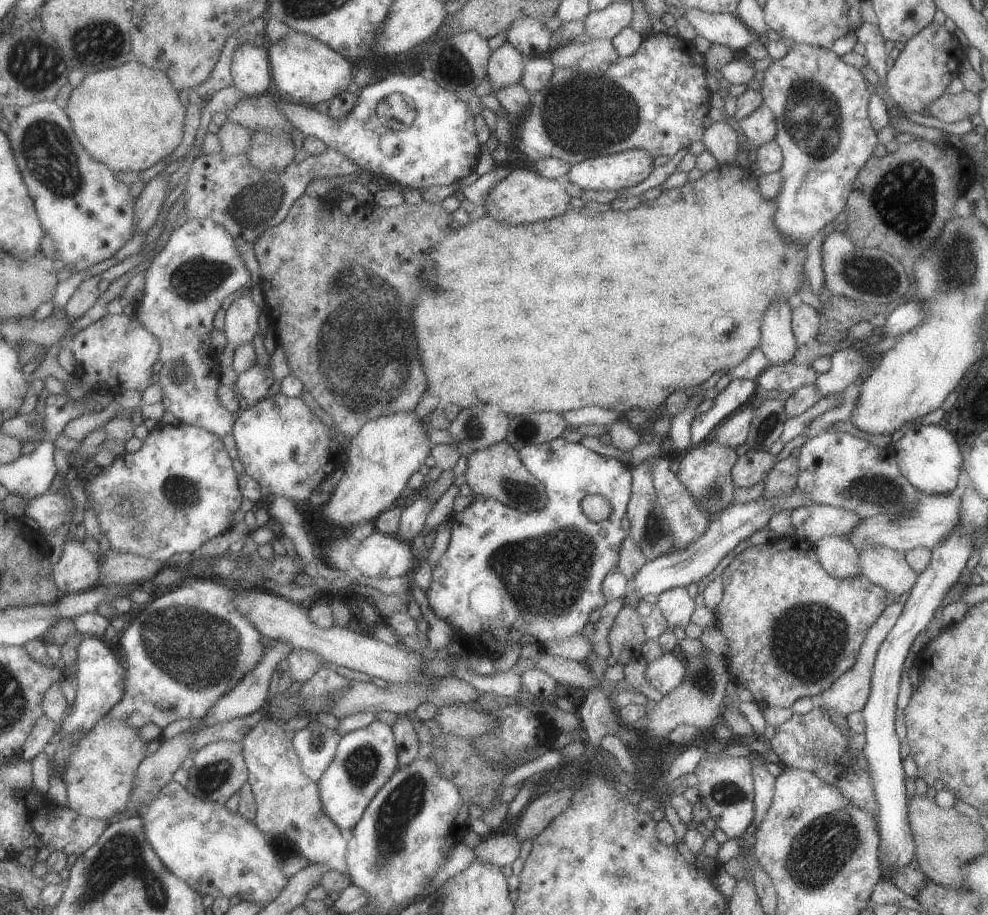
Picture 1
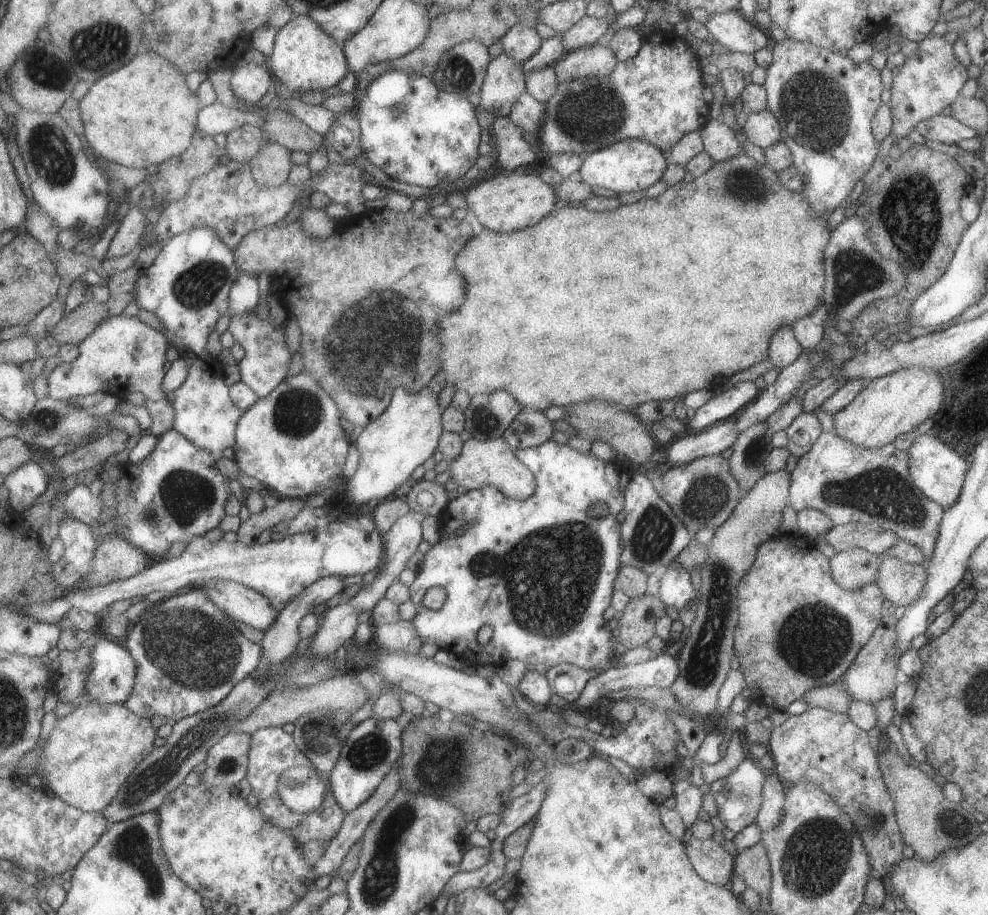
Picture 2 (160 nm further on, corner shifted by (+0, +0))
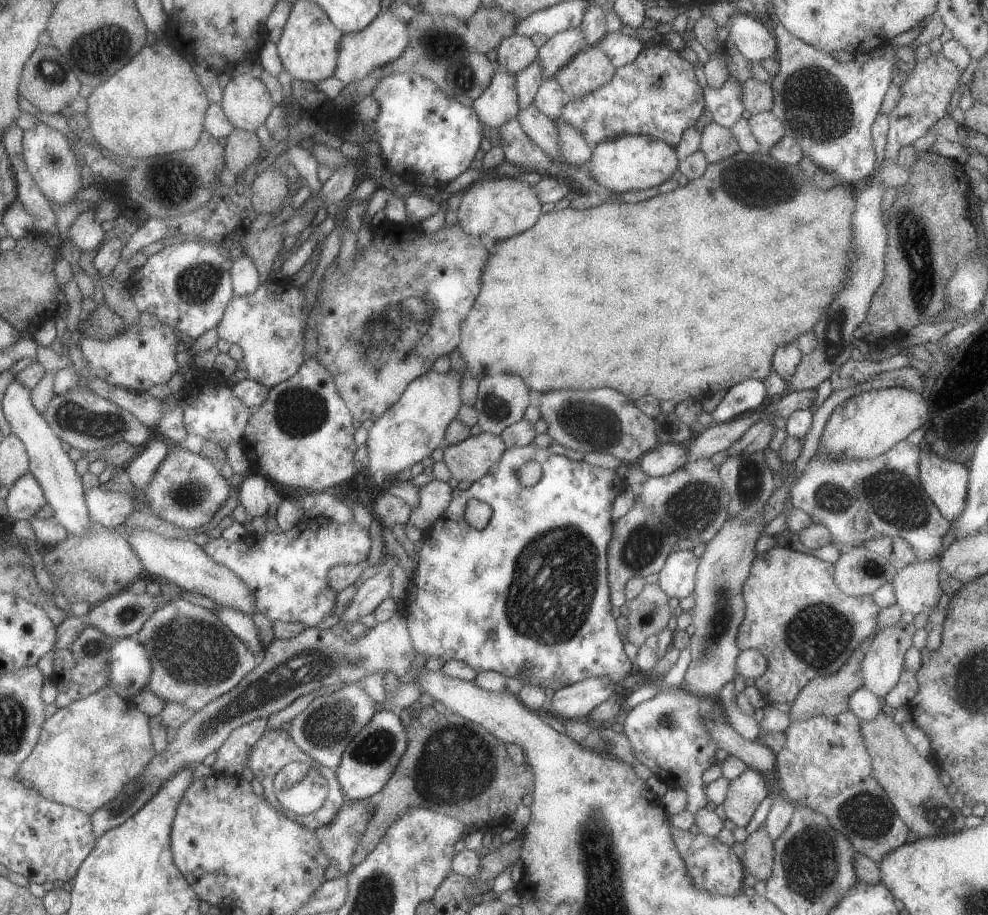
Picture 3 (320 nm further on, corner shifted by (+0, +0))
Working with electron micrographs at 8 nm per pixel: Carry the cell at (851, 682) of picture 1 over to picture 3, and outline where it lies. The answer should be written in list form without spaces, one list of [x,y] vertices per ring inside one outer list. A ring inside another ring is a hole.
[[[900,620],[894,626],[885,627],[874,636],[872,643],[867,647],[866,653],[860,662],[860,671],[863,687],[867,687],[875,696],[884,697],[886,692],[897,682],[904,668],[905,651],[911,647],[911,636],[915,626]]]

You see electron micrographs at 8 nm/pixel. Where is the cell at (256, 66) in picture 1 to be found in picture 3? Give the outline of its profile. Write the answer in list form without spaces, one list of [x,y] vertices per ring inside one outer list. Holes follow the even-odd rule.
[[[244,72],[224,88],[222,107],[235,129],[255,133],[255,129],[264,124],[274,103],[259,79]]]

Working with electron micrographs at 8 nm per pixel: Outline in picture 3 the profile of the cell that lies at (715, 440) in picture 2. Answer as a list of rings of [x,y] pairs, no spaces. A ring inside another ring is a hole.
[[[660,443],[653,450],[642,454],[636,464],[648,477],[661,477],[671,474],[686,462],[686,446],[673,443]]]

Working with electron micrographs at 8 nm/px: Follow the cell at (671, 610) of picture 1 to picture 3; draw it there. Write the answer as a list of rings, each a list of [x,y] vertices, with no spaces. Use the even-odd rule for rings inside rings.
[[[691,549],[672,551],[665,559],[663,568],[658,572],[658,585],[661,590],[666,592],[668,598],[677,598],[678,600],[693,594],[696,568],[699,558],[693,555]]]

